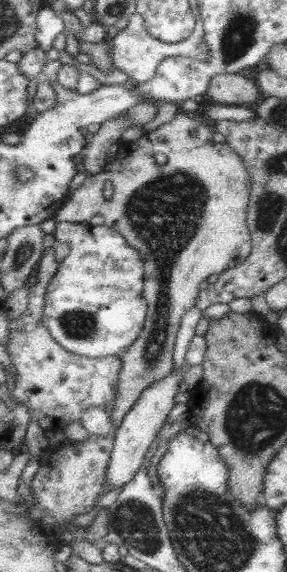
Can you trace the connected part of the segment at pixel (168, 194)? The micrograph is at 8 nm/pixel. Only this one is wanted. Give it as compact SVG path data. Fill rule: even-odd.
M179 111L175 118L170 120L169 123L160 125L152 132L146 132L146 134L135 142L123 142L118 151L118 155L113 159L104 172L100 174L90 175L84 184L73 194L73 196L61 208L61 211L55 215L55 219L58 222L84 222L88 223L92 218L102 215L105 217L105 223L108 226L112 226L114 229L122 232L128 239L128 242L140 250L145 259L146 269L146 284L145 284L145 298L150 298L150 318L146 318L146 326L141 337L127 350L122 353L124 366L121 372L121 381L118 387L118 398L110 408L111 417L116 424L116 427L122 427L122 423L125 418L129 416L129 412L137 405L137 402L143 398L145 390L169 376L172 372L172 352L174 352L174 340L176 340L178 329L182 320L182 316L187 310L195 306L197 297L199 296L200 282L204 282L211 274L220 274L229 268L234 268L237 264L240 264L251 251L251 237L247 228L247 208L249 205L249 174L247 168L244 166L239 154L235 152L233 148L230 148L227 143L214 143L212 141L213 133L212 122L208 118L201 117L200 114L190 115L187 112ZM106 182L113 182L114 195L108 199L104 196L104 188L106 188Z

